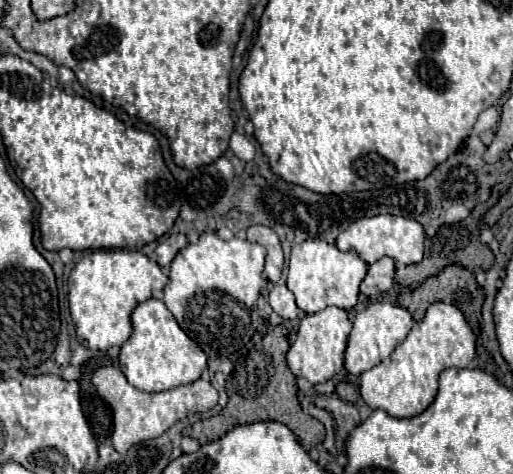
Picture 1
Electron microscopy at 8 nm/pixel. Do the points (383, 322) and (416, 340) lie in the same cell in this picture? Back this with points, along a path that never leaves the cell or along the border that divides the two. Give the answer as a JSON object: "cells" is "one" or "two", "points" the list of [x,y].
{"cells":"two","points":[[358,379],[363,372],[370,370],[373,366],[380,364],[385,358],[388,358],[393,353],[393,350],[405,340],[415,322]]}

